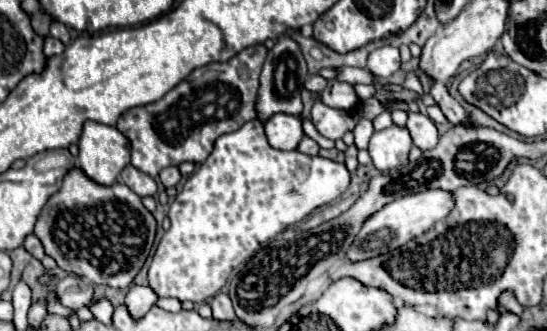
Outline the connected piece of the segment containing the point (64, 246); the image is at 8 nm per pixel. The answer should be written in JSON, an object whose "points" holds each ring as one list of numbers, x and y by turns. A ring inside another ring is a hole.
{"points":[[73,166,65,174,59,192,55,192,43,206,33,234,41,240,45,254,65,272,93,284,109,284,125,290,151,252,155,230,157,222,153,214,133,190,127,190,127,186,119,182,101,186,79,166]]}

